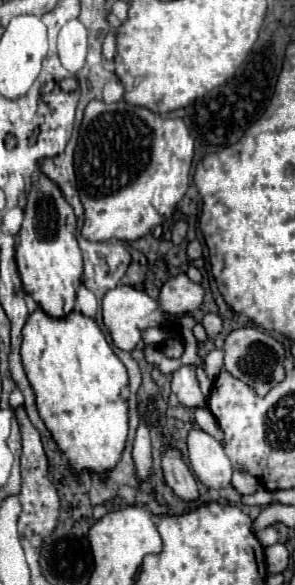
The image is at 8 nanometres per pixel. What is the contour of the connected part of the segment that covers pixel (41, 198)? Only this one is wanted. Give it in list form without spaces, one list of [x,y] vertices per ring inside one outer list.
[[[45,176],[27,192],[25,220],[19,232],[17,268],[23,290],[31,294],[37,306],[53,318],[65,318],[75,310],[77,288],[83,280],[83,258],[75,238],[75,214],[65,202],[61,190]]]

